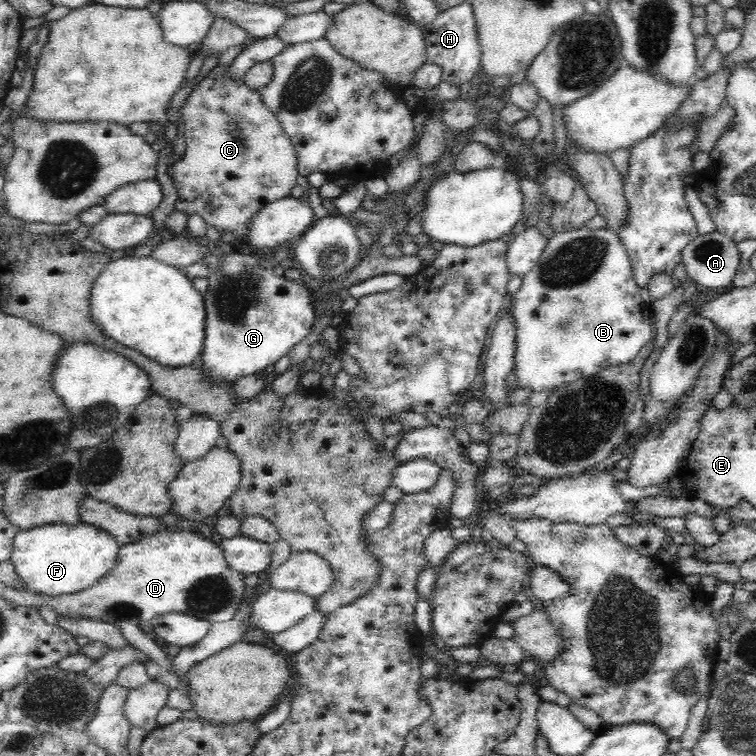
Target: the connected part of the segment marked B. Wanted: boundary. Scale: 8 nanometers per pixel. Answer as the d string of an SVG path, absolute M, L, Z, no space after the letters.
M584 226L549 238L536 267L522 277L522 286L511 304L516 321L513 370L518 387L527 388L532 393L546 388L557 389L582 377L594 377L606 367L630 362L654 340L655 333L653 312L642 300L640 290L618 232Z

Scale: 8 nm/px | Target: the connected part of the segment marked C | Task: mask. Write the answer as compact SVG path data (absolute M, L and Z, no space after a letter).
M228 67L214 68L210 73L204 77L197 86L190 91L186 102L181 104L179 112L181 112L181 118L184 120L184 137L185 137L185 150L184 155L178 161L175 161L172 157L168 164L167 173L171 176L174 188L178 193L178 200L174 204L173 210L182 211L186 214L199 214L206 224L214 226L218 232L230 232L234 236L240 237L247 234L247 230L250 229L251 218L268 203L286 198L290 195L292 187L296 185L296 177L299 175L297 172L298 157L290 137L283 131L283 127L279 123L279 119L276 115L263 103L263 98L259 91L252 90L250 86L243 81L242 78L231 78L230 74L227 74Z

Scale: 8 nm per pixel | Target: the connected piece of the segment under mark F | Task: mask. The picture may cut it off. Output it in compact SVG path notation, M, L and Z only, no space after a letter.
M56 522L18 530L13 539L9 560L18 578L30 592L51 597L79 593L94 585L115 565L120 550L116 538L91 523L68 525Z

